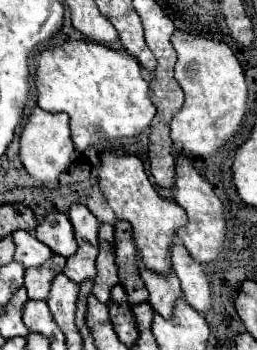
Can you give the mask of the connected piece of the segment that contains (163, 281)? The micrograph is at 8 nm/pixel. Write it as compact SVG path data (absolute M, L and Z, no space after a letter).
M142 268L140 276L142 276L142 280L150 292L150 304L154 306L154 310L166 320L172 318L176 300L184 298L184 292L182 292L174 272L170 272L170 276L158 276L156 272Z

